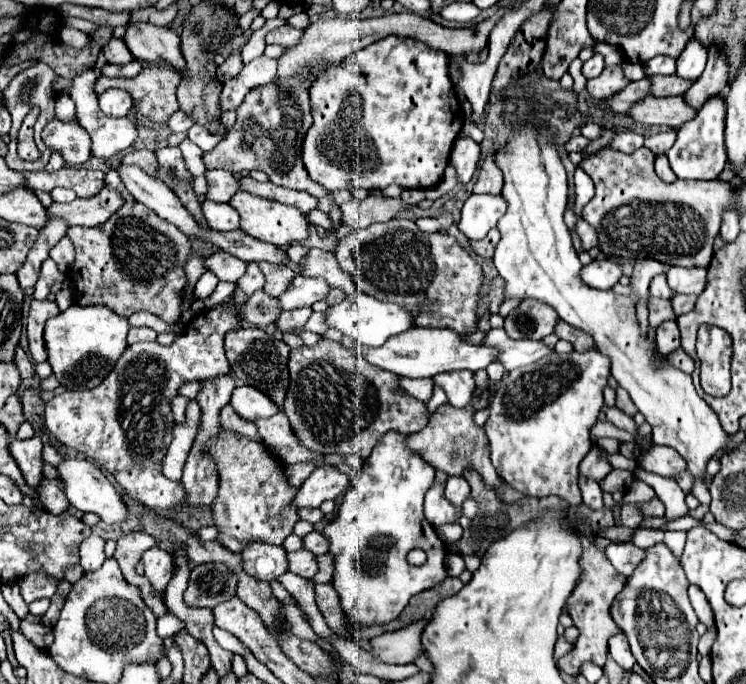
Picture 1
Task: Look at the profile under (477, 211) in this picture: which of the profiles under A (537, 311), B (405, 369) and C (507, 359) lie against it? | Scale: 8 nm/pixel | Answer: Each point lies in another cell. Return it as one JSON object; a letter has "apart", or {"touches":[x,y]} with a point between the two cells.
{"A":"apart","B":"apart","C":"apart"}

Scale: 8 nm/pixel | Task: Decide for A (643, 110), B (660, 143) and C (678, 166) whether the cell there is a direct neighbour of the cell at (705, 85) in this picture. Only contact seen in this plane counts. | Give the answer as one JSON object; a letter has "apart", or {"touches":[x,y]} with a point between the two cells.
{"A":{"touches":[688,104]},"B":"apart","C":{"touches":[709,99]}}

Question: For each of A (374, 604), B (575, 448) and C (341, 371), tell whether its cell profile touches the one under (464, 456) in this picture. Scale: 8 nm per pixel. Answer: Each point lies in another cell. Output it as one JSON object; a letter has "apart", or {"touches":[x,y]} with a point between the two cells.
{"A":{"touches":[419,454]},"B":{"touches":[491,459]},"C":{"touches":[422,428]}}

